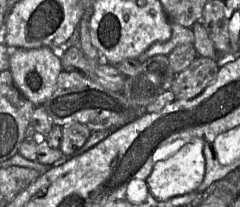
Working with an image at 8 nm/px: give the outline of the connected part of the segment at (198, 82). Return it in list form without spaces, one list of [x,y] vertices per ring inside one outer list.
[[[198,55],[185,70],[176,74],[171,87],[176,99],[189,100],[197,97],[215,81],[219,68],[218,60]]]

